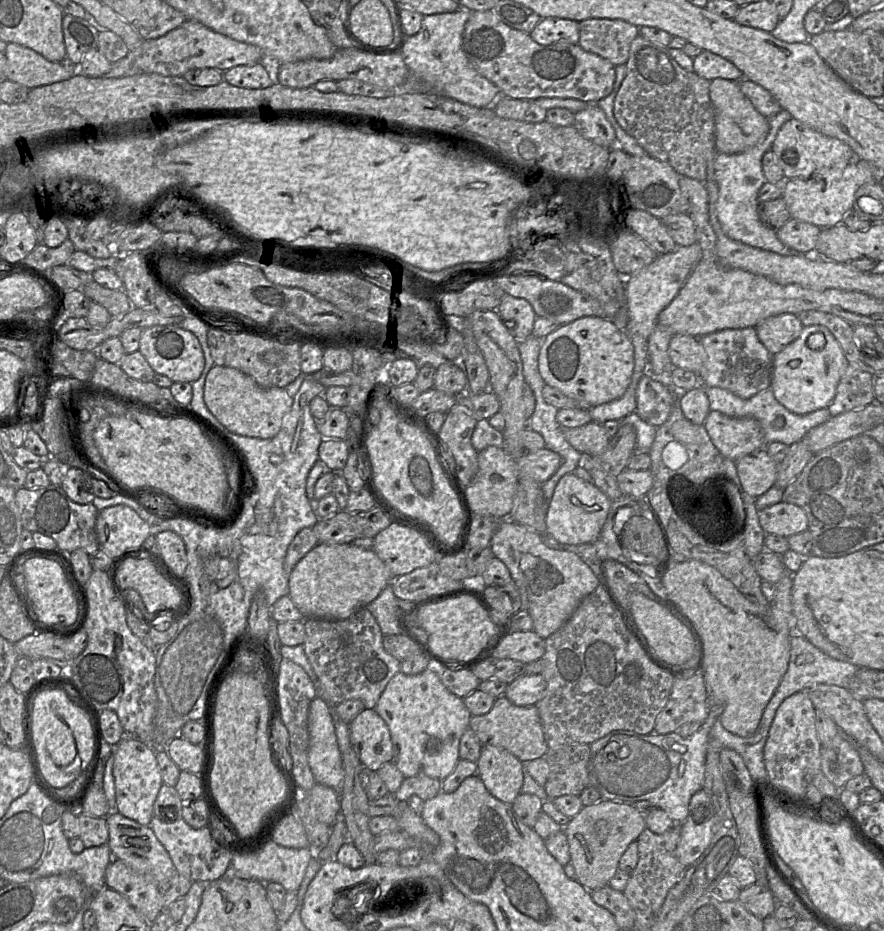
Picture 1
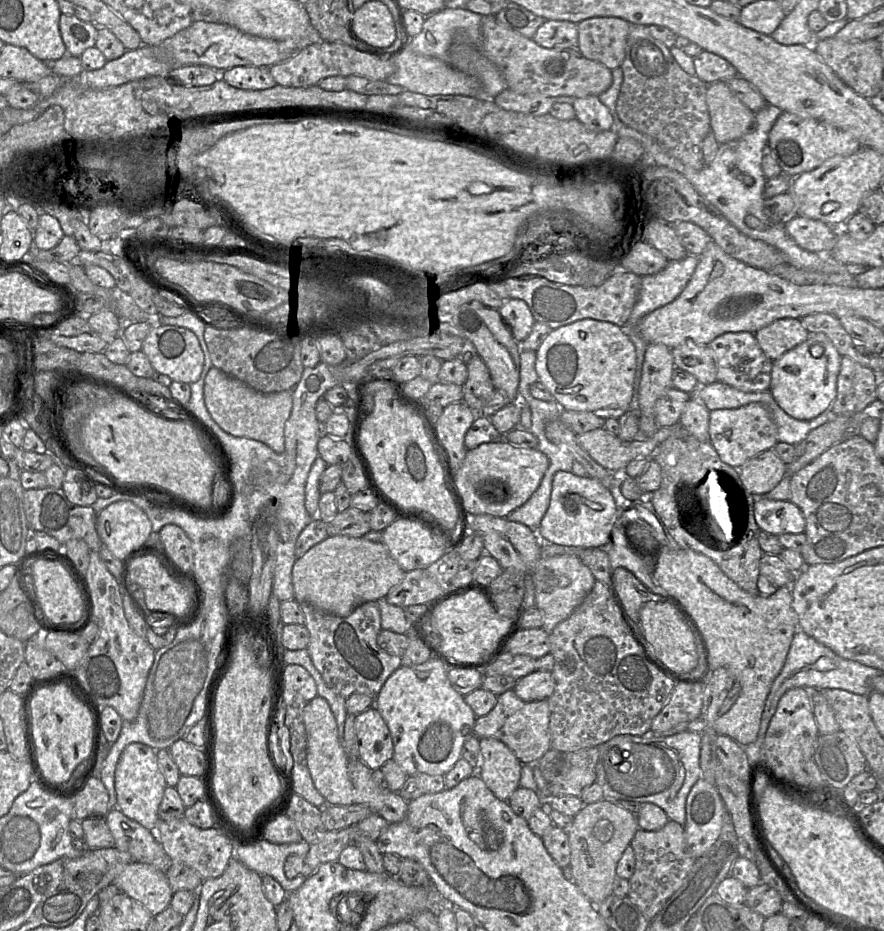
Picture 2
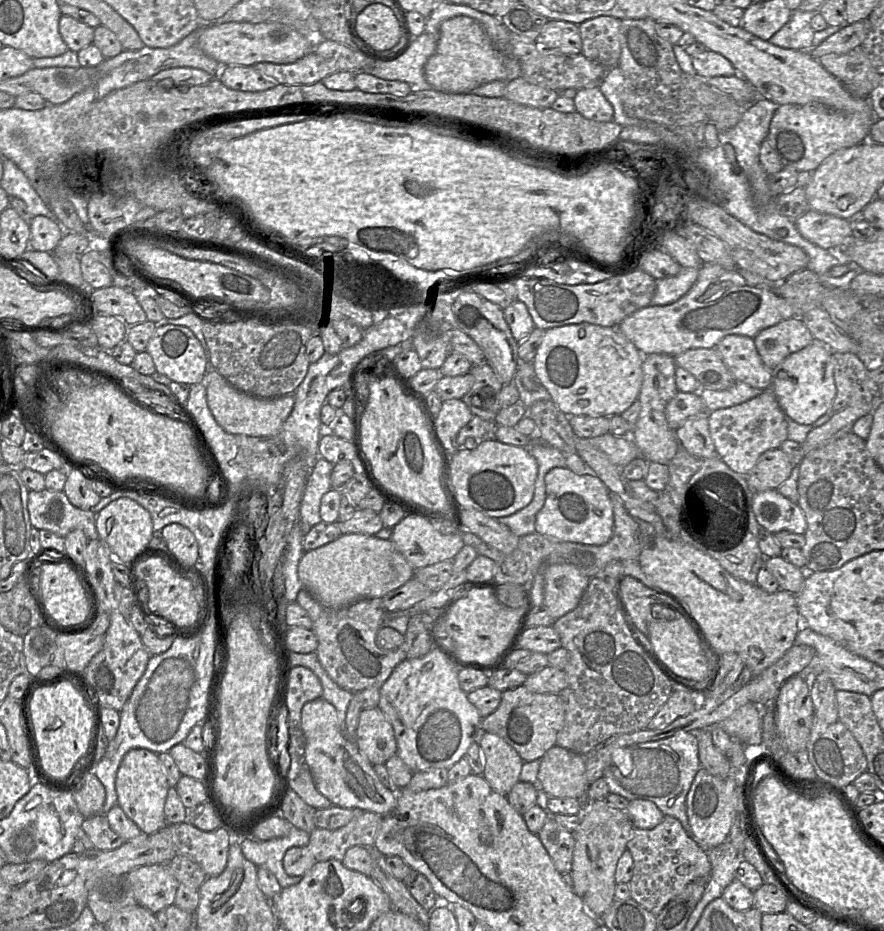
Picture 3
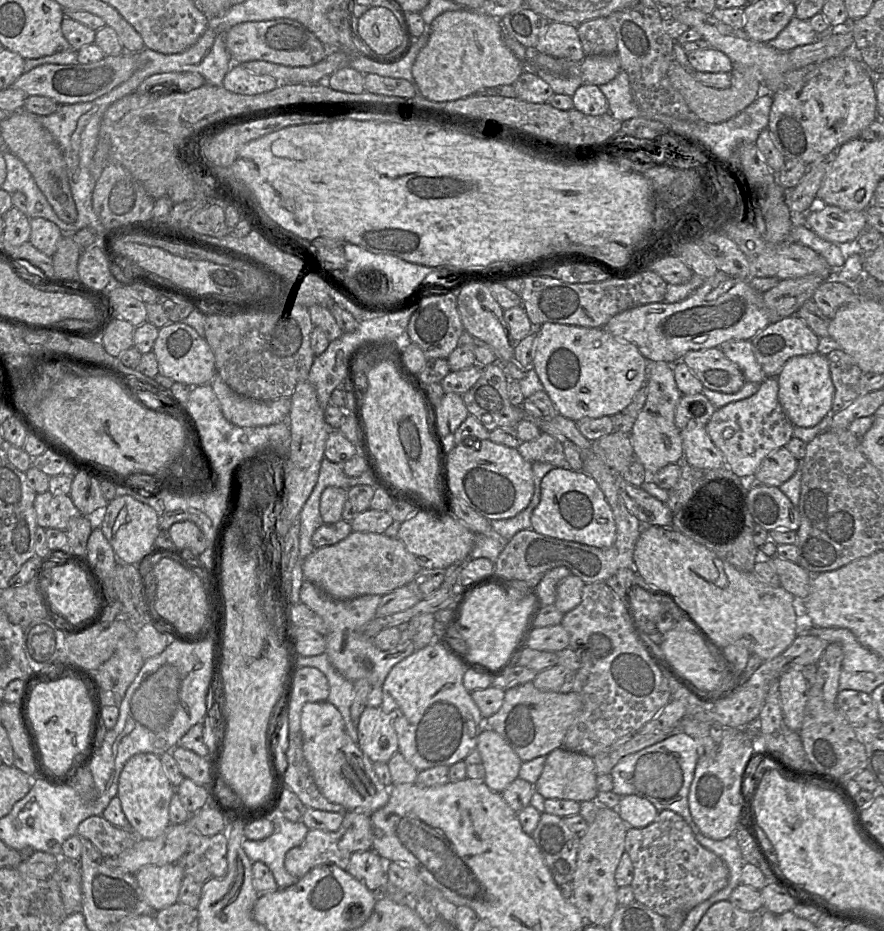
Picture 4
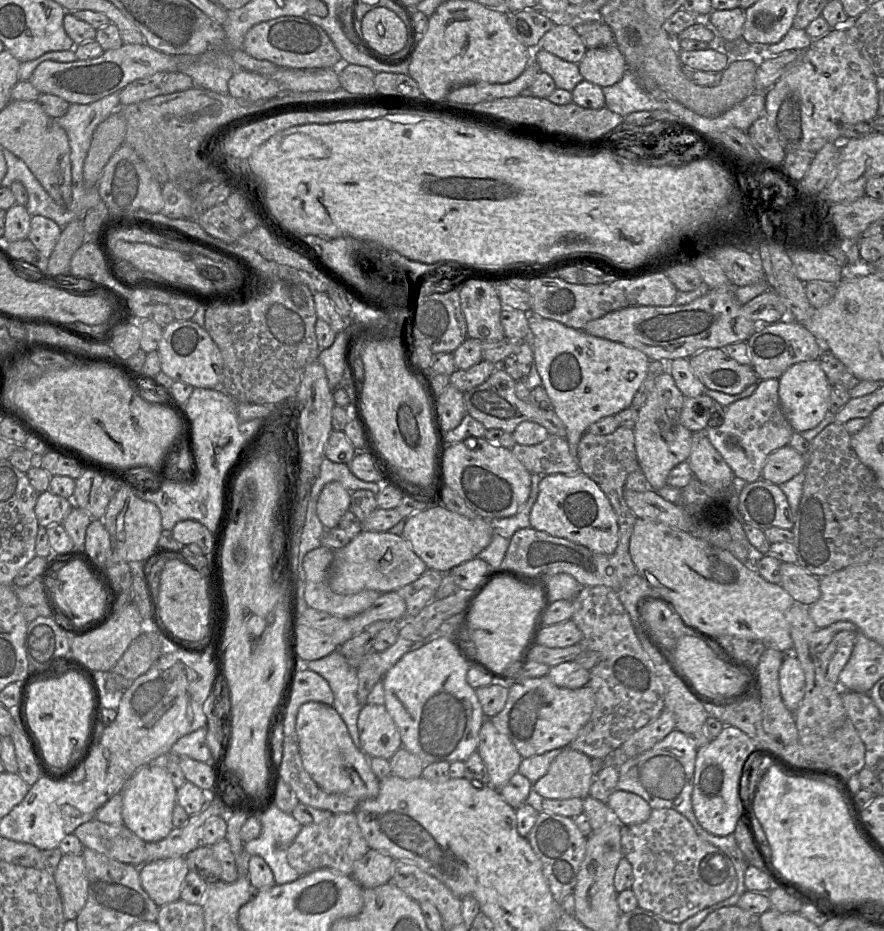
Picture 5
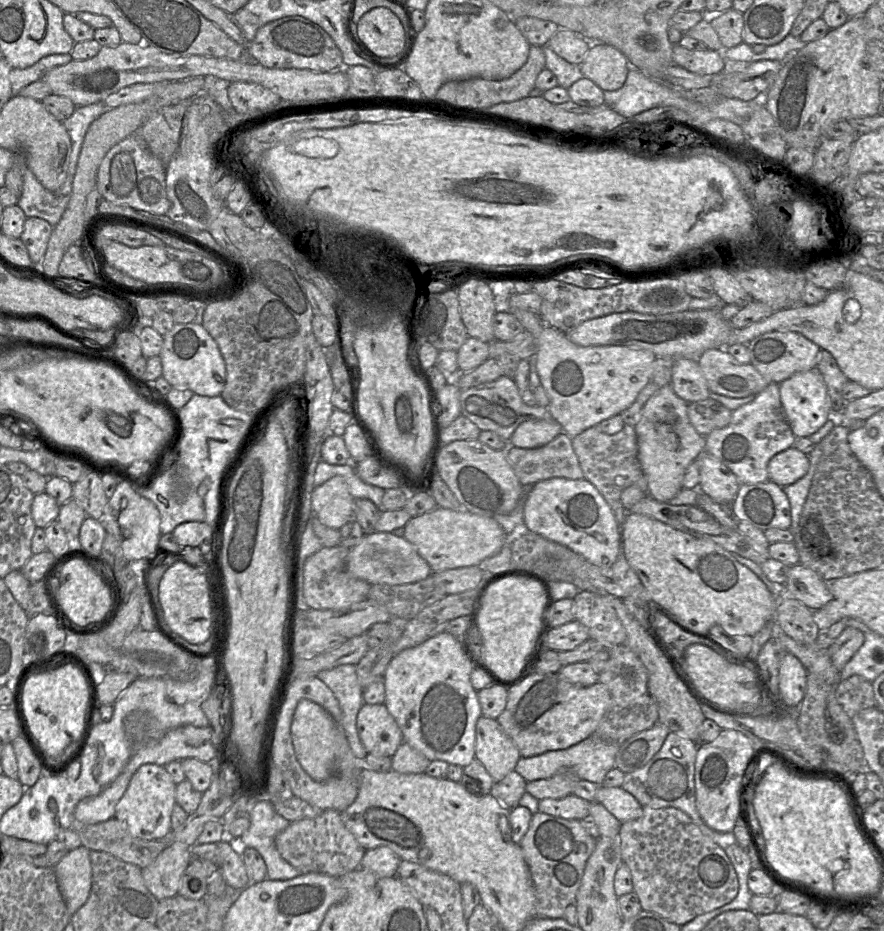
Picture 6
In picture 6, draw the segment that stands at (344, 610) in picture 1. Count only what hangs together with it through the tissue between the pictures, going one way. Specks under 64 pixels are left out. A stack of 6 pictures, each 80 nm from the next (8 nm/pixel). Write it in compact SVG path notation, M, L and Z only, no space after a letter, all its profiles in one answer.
M375 532L364 535L360 544L349 550L346 559L346 570L354 578L364 580L369 584L402 585L416 583L432 574L427 561L420 556L416 547L404 537L395 536L392 532Z

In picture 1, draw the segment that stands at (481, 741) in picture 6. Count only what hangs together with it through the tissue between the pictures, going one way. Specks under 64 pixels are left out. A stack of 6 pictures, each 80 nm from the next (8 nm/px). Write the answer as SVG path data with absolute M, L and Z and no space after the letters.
M488 745L483 746L477 765L477 775L488 791L498 800L512 805L522 793L523 762L501 747Z

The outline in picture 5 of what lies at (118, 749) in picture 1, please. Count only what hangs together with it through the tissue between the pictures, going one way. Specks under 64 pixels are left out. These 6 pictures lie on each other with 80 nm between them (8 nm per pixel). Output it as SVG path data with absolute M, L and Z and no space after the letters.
M151 763L139 768L125 783L121 793L123 796L123 824L140 839L158 842L172 831L172 815L175 805L177 788L162 763Z

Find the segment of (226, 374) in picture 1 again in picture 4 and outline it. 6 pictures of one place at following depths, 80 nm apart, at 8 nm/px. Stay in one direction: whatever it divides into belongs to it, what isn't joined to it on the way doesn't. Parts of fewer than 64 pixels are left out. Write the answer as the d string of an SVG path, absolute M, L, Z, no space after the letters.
M216 373L211 381L224 417L240 427L268 426L286 421L291 409L290 397L256 400L233 391Z

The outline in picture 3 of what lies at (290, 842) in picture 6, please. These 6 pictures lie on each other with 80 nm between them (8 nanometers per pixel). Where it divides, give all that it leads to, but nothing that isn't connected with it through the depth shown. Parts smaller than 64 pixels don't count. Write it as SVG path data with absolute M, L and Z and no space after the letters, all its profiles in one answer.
M353 809L355 816L346 824L335 830L327 830L316 827L310 833L310 839L306 846L291 847L283 857L283 868L288 876L303 877L316 863L337 860L342 861L346 851L352 846L373 847L376 834L381 825L382 816L374 812Z

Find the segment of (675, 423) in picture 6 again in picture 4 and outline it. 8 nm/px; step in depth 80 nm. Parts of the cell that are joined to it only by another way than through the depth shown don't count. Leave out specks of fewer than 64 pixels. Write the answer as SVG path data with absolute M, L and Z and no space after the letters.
M661 361L648 362L646 388L646 402L635 419L630 440L635 459L644 466L648 477L651 477L668 464L684 462L681 430L674 421L682 394L676 385L672 364Z

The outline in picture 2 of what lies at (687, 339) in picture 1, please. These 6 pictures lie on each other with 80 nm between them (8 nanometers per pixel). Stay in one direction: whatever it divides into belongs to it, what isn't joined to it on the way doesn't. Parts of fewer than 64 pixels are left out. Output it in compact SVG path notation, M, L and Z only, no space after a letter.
M692 340L672 349L674 365L698 380L699 386L717 382L717 366L707 345L698 345Z

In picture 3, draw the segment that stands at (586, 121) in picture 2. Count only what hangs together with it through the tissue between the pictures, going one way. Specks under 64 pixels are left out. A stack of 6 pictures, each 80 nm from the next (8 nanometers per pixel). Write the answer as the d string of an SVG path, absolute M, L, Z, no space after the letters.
M597 86L579 89L573 98L576 112L597 121L613 121L613 108Z

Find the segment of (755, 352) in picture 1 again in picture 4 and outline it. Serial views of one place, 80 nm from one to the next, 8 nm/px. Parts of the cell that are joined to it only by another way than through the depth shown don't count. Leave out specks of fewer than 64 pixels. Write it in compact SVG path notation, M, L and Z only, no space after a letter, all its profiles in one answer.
M731 340L721 347L724 355L735 363L747 382L761 384L766 376L755 359L750 340Z

